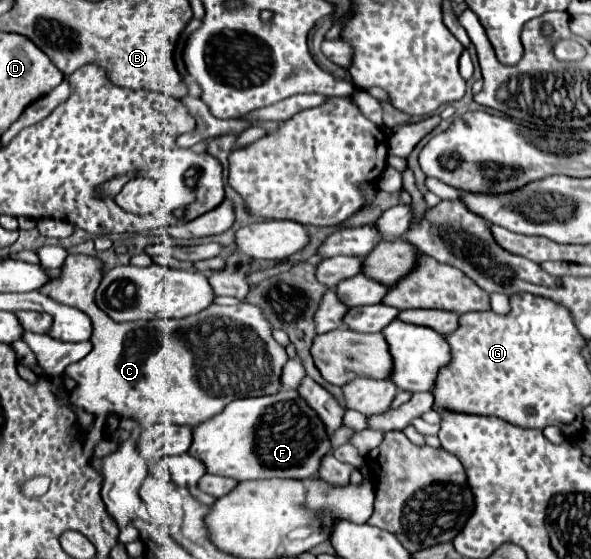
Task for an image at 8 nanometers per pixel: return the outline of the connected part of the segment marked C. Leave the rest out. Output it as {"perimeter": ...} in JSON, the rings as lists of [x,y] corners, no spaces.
{"perimeter":[[[68,255],[62,267],[62,275],[40,289],[40,293],[50,295],[58,303],[76,307],[92,319],[94,333],[90,341],[94,349],[82,361],[68,365],[64,371],[78,383],[76,389],[70,393],[72,405],[92,415],[114,413],[120,419],[136,421],[140,427],[154,423],[176,423],[196,427],[196,423],[202,423],[204,419],[210,419],[212,415],[224,411],[224,407],[232,399],[274,395],[282,389],[280,375],[284,363],[288,361],[288,355],[284,347],[272,337],[272,325],[264,319],[260,307],[242,301],[232,307],[210,305],[208,309],[184,319],[116,323],[94,301],[94,293],[102,281],[102,275],[104,267],[96,257]]]}

